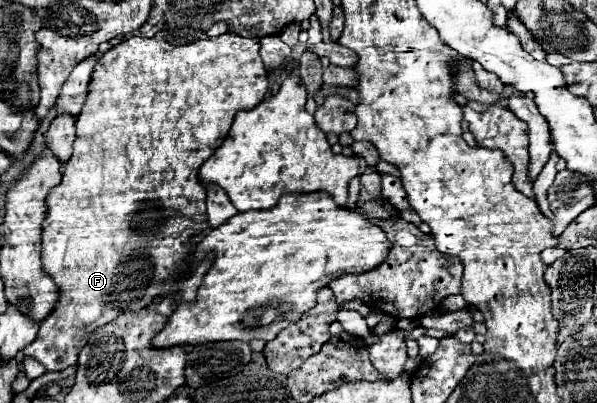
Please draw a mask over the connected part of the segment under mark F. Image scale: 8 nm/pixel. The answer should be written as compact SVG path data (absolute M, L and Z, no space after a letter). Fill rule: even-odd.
M185 28L185 34L181 30L177 32L169 32L169 40L157 40L157 38L129 38L123 40L121 44L117 44L113 50L101 54L91 82L89 82L89 94L87 100L83 104L81 114L77 116L75 128L77 128L77 138L73 144L73 154L67 160L67 164L63 166L63 178L61 182L51 188L49 196L47 196L47 216L43 220L43 252L41 252L41 262L43 262L43 270L45 274L49 274L53 278L53 282L59 288L59 300L55 304L55 308L51 310L51 314L47 318L41 320L37 338L23 348L25 356L31 356L35 360L39 360L47 370L65 370L67 366L77 364L77 356L81 352L81 348L87 344L89 334L93 330L97 330L99 326L105 326L109 322L113 322L119 314L123 312L137 312L141 308L145 308L155 296L175 296L179 292L179 300L185 302L193 302L195 300L195 292L199 288L203 276L205 276L211 262L213 262L213 254L209 254L205 260L201 261L195 268L184 274L186 268L181 264L194 251L194 246L190 244L191 236L203 232L205 228L209 228L207 224L207 216L205 216L205 188L199 180L199 168L201 164L221 146L221 140L227 136L231 122L235 118L235 114L239 110L249 110L253 106L257 106L265 92L267 92L267 70L261 62L259 56L259 40L257 38L243 38L237 34L221 34L215 38L207 38L203 32L199 30L189 30ZM181 276L185 276L185 282L181 283Z

